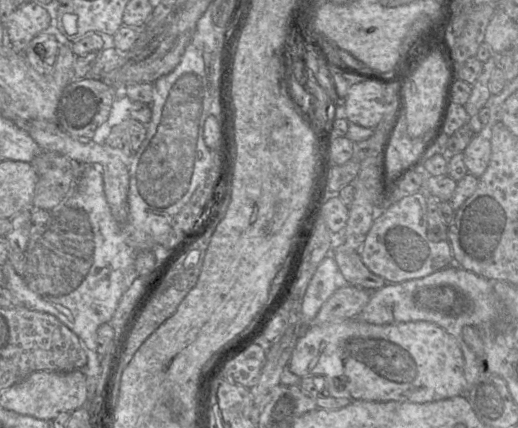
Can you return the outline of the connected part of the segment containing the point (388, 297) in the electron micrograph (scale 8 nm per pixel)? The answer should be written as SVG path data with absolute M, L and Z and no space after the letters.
M452 264L423 278L386 283L370 293L369 302L355 319L372 325L425 321L443 328L457 340L463 353L467 392L485 369L482 360L463 341L462 330L465 326L479 328L496 319L501 305L493 289L495 281L498 280L488 280Z

